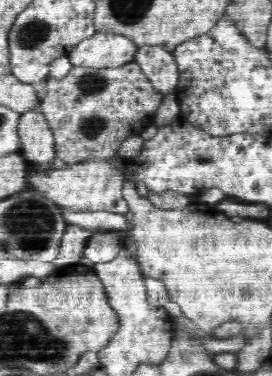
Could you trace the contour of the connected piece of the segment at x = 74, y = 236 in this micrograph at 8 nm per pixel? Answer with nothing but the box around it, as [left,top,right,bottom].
[52,224,111,270]

